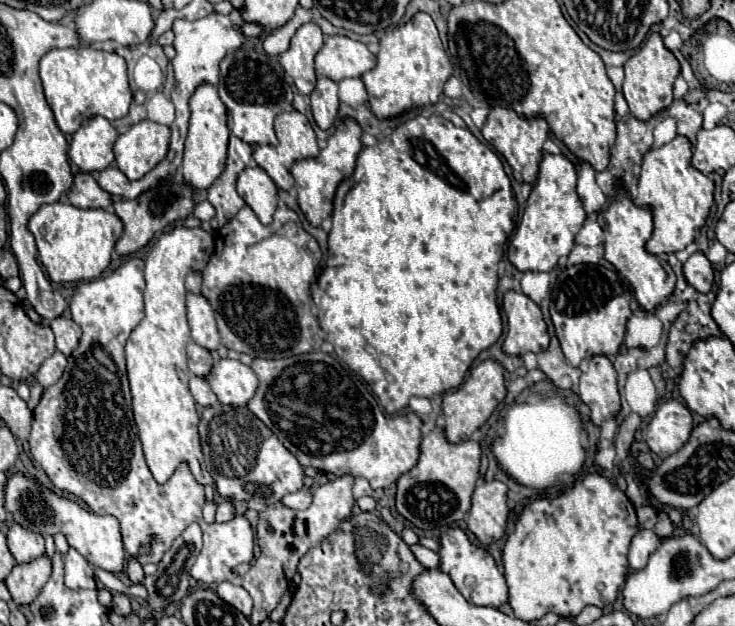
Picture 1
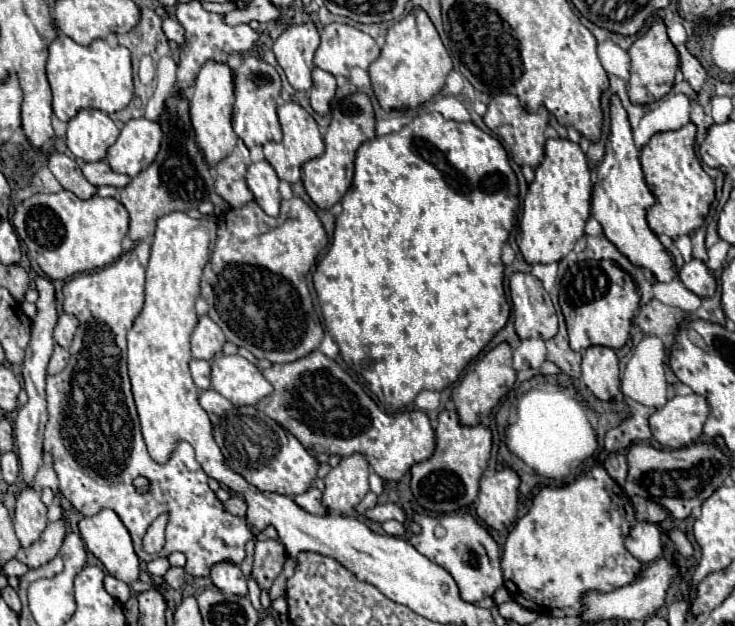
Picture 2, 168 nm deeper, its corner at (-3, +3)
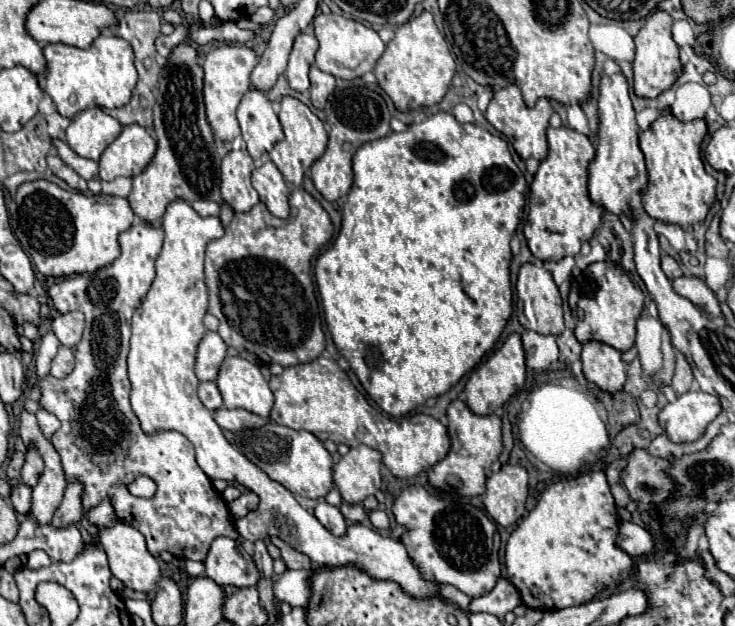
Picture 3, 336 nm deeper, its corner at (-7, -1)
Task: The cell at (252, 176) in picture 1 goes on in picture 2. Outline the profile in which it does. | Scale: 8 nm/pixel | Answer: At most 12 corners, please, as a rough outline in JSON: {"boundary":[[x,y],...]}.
{"boundary":[[268,161],[252,163],[246,185],[270,217],[278,217],[278,175]]}

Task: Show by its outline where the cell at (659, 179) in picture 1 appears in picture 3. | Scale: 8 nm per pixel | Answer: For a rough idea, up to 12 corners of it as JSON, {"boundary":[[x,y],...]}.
{"boundary":[[668,109],[640,131],[644,211],[688,229],[708,215],[716,179],[706,121]]}

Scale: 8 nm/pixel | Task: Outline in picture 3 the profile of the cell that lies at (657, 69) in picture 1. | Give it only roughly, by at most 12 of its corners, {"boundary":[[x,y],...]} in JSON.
{"boundary":[[658,9],[634,37],[634,91],[656,97],[682,73],[672,17]]}

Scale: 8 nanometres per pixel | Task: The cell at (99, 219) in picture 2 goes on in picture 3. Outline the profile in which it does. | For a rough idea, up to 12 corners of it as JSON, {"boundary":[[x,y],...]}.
{"boundary":[[44,179],[12,231],[48,277],[96,273],[134,221],[124,197]]}

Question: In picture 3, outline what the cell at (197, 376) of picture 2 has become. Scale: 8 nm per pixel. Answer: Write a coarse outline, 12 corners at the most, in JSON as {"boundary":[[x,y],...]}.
{"boundary":[[200,383],[198,397],[208,411],[224,405],[216,383]]}

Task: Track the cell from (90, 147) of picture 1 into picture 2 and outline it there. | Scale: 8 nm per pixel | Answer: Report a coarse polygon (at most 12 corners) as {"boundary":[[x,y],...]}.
{"boundary":[[98,109],[68,121],[66,147],[80,161],[106,159],[116,123]]}

